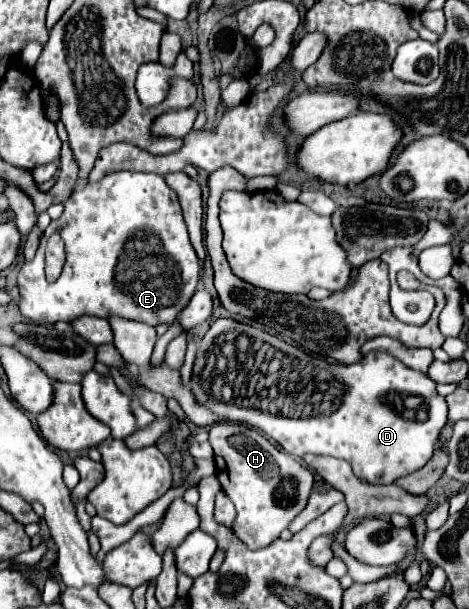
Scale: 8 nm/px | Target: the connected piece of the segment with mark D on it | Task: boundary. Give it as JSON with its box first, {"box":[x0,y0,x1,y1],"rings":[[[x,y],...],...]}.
{"box":[192,318,448,484],"rings":[[[220,318],[216,320],[210,330],[206,332],[206,336],[202,338],[202,346],[198,350],[196,362],[194,362],[194,374],[192,374],[192,392],[198,398],[200,404],[206,404],[206,408],[210,408],[212,412],[218,412],[218,416],[222,416],[222,420],[230,420],[230,422],[242,422],[246,426],[252,426],[256,430],[260,430],[262,434],[266,434],[268,438],[272,438],[276,444],[280,444],[288,454],[302,458],[306,452],[314,452],[314,454],[326,454],[326,456],[336,456],[336,458],[344,458],[350,462],[354,474],[360,480],[366,480],[370,484],[390,484],[400,476],[406,476],[410,472],[420,470],[432,456],[434,452],[434,444],[444,428],[444,424],[448,422],[448,404],[446,400],[436,392],[436,382],[432,378],[428,378],[426,374],[412,370],[408,366],[404,366],[400,360],[396,360],[392,354],[384,352],[384,350],[376,350],[376,352],[368,352],[366,356],[362,356],[358,362],[354,364],[338,364],[338,362],[328,362],[322,360],[318,356],[310,356],[304,350],[290,346],[270,334],[264,334],[262,330],[256,330],[252,326],[228,320],[228,318]]]}

